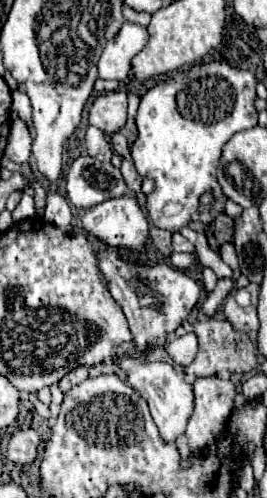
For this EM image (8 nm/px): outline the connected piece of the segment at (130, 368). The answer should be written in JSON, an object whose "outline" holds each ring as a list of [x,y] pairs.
{"outline":[[[130,355],[116,357],[114,363],[126,373],[125,383],[130,385],[132,389],[136,389],[146,399],[150,413],[154,417],[154,423],[160,431],[160,437],[166,443],[172,443],[180,435],[184,435],[188,417],[194,407],[192,385],[184,379],[184,375],[180,371],[176,371],[170,363],[150,363],[148,359],[134,359]]]}

